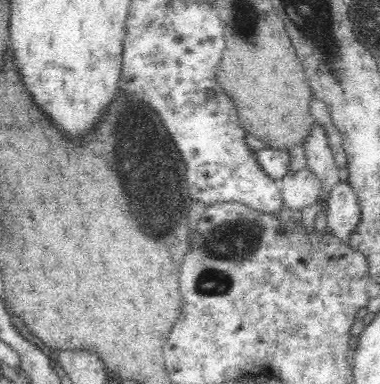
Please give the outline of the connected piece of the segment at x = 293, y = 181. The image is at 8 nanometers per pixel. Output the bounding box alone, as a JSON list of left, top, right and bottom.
[282,166,322,212]

